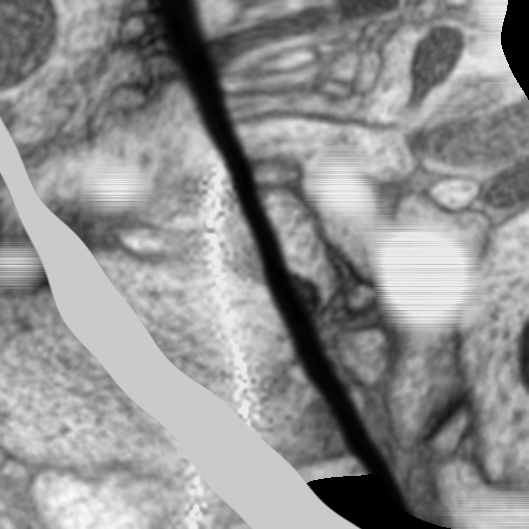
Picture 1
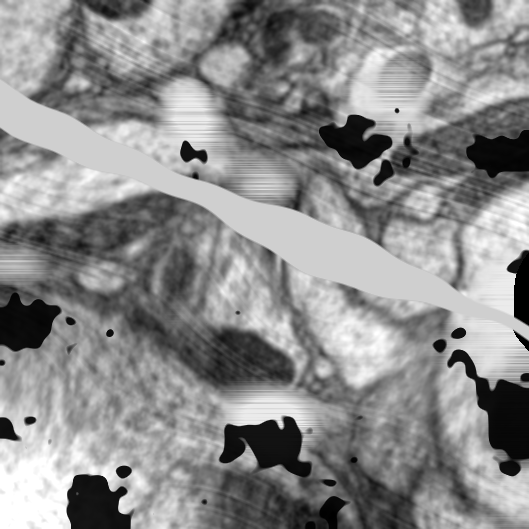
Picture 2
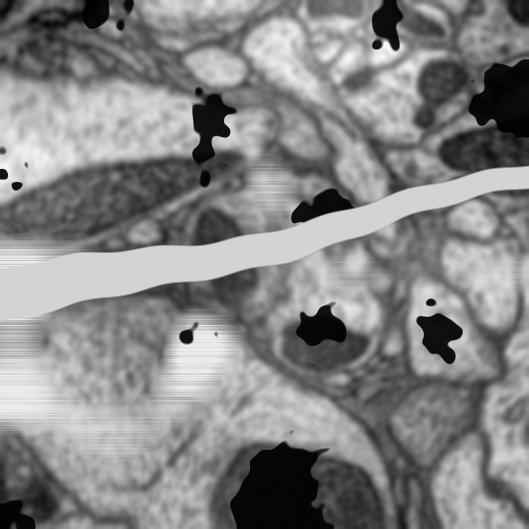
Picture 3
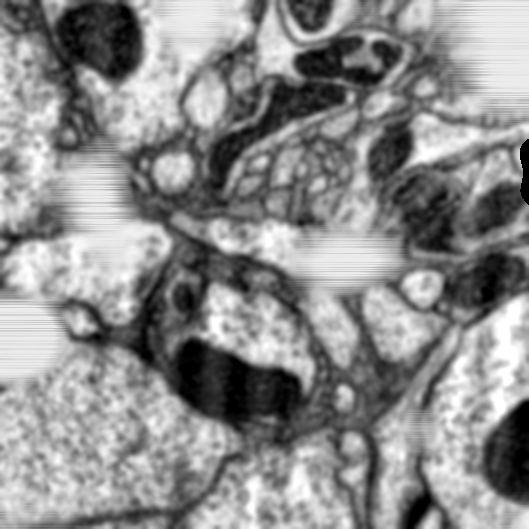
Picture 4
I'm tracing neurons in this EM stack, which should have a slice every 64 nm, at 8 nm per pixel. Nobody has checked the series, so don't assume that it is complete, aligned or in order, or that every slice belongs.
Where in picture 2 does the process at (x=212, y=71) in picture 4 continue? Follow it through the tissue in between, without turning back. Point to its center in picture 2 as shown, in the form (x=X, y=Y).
(x=227, y=67)

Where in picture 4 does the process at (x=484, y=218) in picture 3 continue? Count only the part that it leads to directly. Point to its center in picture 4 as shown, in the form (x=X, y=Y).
(x=424, y=287)

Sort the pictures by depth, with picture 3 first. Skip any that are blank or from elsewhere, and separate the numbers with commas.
3, 2, 1, 4

